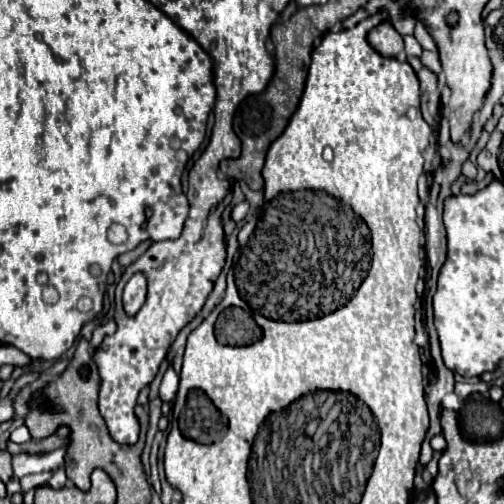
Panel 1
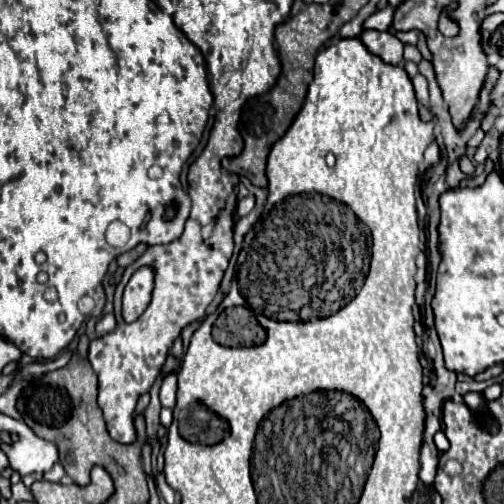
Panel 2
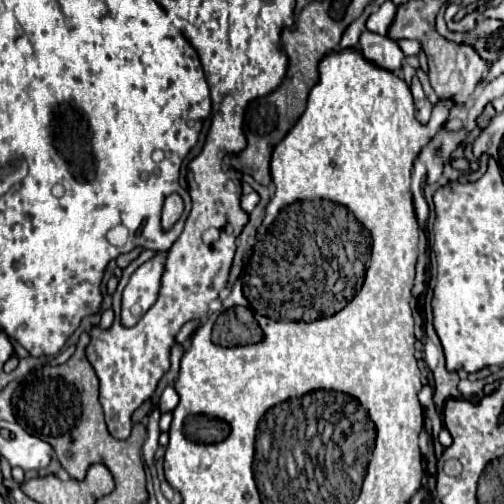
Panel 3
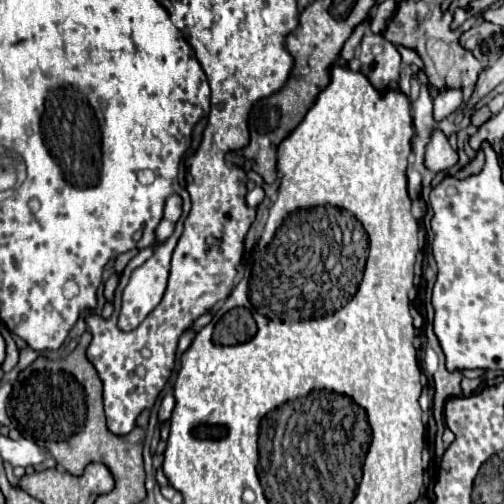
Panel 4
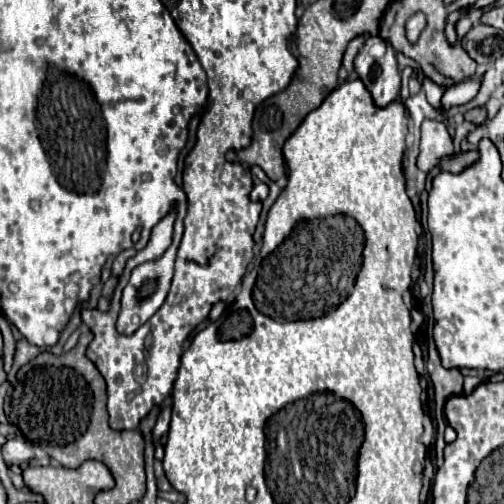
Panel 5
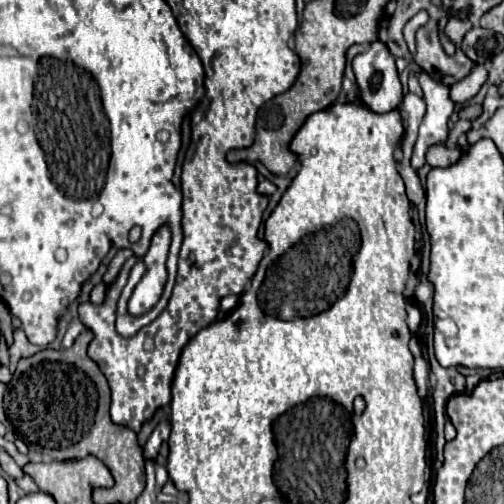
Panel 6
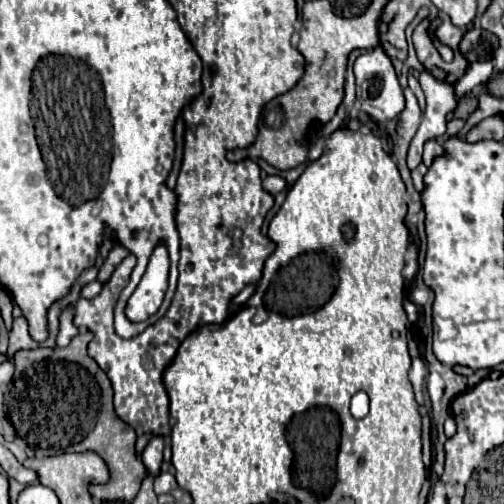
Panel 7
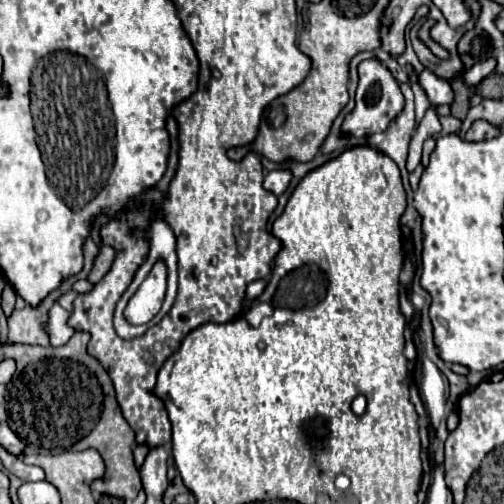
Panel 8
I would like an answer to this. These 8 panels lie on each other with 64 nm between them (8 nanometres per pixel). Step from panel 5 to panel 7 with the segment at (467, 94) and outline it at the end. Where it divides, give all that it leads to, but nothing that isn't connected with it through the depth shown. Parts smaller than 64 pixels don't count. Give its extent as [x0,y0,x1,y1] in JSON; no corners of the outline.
[454,62,492,96]

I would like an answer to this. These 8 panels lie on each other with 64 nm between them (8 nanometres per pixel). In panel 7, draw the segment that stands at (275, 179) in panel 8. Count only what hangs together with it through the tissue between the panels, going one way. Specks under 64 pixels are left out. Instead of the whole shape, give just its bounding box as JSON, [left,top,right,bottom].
[264,176,286,194]

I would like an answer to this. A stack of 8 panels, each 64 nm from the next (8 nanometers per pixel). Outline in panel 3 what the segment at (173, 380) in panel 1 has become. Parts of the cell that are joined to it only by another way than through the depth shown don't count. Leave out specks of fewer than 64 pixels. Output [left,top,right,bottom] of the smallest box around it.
[160,386,178,412]

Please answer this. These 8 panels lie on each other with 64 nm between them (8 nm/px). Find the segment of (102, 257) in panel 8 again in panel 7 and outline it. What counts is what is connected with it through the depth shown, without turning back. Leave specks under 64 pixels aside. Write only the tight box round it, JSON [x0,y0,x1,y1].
[98,246,130,284]

